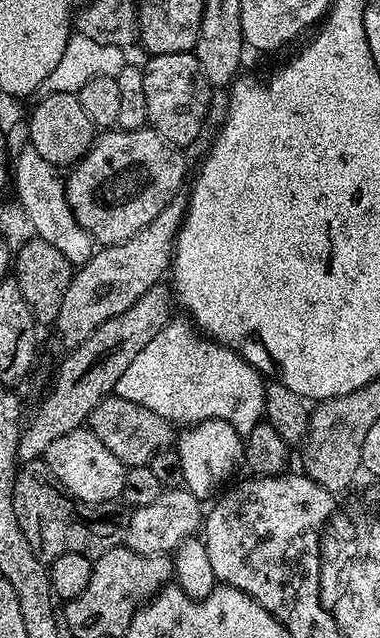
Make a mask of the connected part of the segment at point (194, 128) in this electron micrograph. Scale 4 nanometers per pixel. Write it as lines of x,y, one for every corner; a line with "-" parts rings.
192,52
150,56
143,65
143,95
147,95
148,124
163,139
186,147
201,133
201,124
209,113
211,88
200,73

